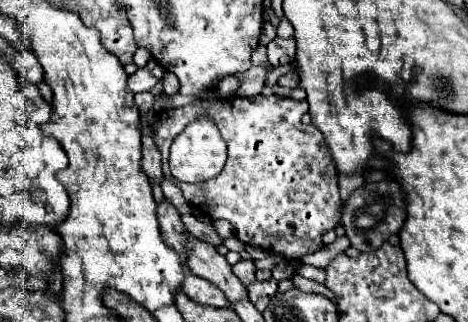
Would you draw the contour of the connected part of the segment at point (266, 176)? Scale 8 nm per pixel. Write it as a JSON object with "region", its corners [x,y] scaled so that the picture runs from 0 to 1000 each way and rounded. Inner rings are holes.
{"region":[[[487,301],[457,314],[423,314],[385,339],[338,345],[325,382],[329,450],[346,475],[350,550],[372,556],[359,531],[359,475],[376,419],[410,376],[444,357],[470,401],[487,450],[487,500],[474,537],[432,568],[376,568],[393,618],[419,637],[449,680],[483,680],[496,693],[517,755],[560,767],[637,811],[688,767],[688,730],[726,699],[722,537],[692,419],[671,388],[650,388],[641,363],[658,345],[654,314],[607,301]]]}

